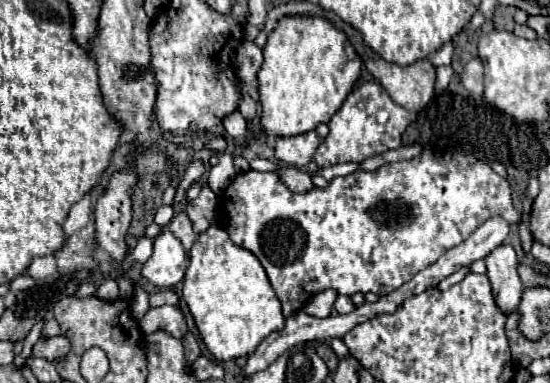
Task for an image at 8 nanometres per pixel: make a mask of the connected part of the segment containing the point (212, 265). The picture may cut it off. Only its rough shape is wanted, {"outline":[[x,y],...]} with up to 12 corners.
{"outline":[[219,226],[183,300],[219,362],[285,326],[263,266]]}

